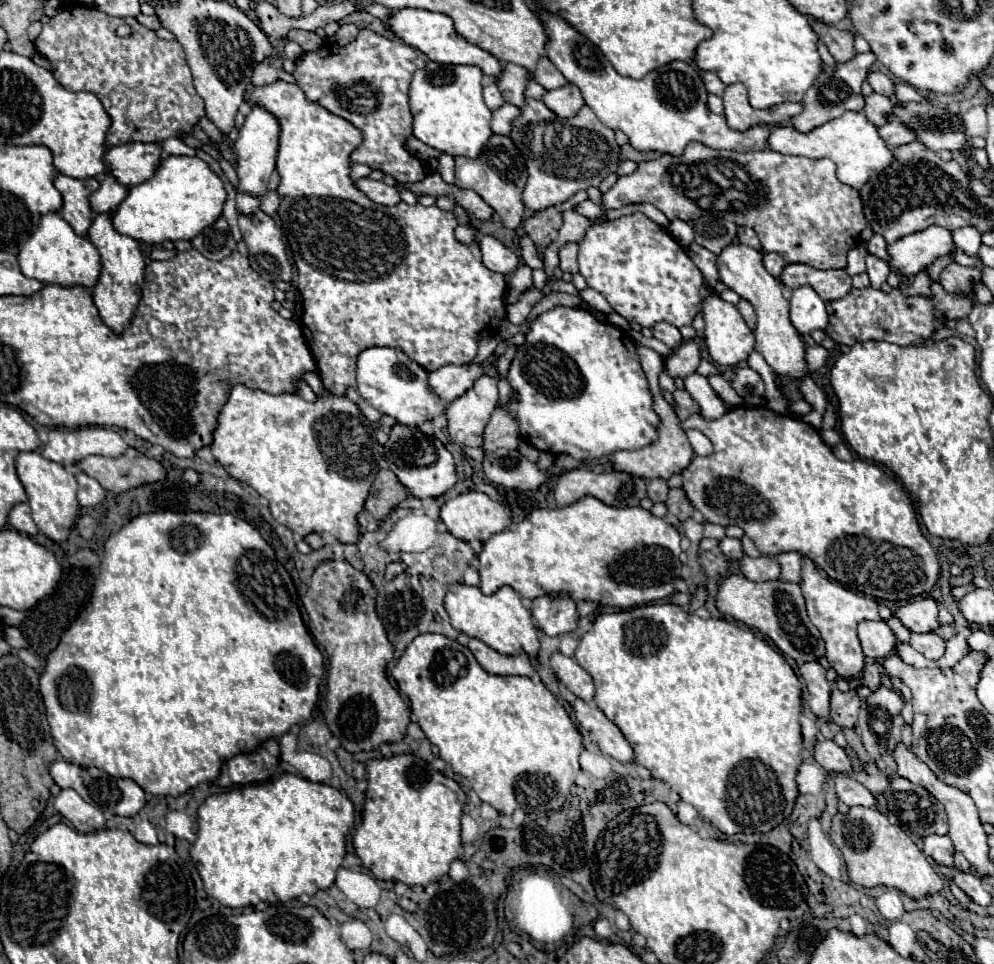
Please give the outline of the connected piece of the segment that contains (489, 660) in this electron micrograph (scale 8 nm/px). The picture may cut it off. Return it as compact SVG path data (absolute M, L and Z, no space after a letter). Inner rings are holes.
M470 638L468 648L472 650L478 664L488 674L494 674L494 676L528 676L530 680L538 680L538 670L534 668L534 664L530 662L530 658L526 654L504 656L504 654L498 654L496 650L488 648L478 638Z

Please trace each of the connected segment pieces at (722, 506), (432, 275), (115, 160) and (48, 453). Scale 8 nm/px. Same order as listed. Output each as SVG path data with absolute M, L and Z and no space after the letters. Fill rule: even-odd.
M734 406L732 410L728 410L722 418L718 420L704 420L702 416L698 414L692 414L688 420L684 420L682 424L682 430L690 430L690 428L696 428L700 432L704 432L704 436L710 438L712 446L714 446L714 452L710 456L694 456L692 462L688 464L688 468L684 468L682 474L682 488L690 500L690 504L702 512L704 520L706 522L712 522L712 524L720 524L720 526L730 526L730 524L736 524L744 530L744 534L756 544L756 548L762 552L762 554L768 554L768 556L776 556L780 552L800 552L804 556L808 556L818 568L822 568L830 578L846 584L848 588L852 590L858 590L858 592L864 592L876 600L908 600L908 598L914 598L914 596L920 596L928 590L934 588L936 580L938 580L938 572L940 572L940 564L938 564L938 556L934 552L934 548L930 546L930 542L924 538L918 522L916 522L916 514L914 514L914 508L912 508L912 502L910 498L906 496L906 492L902 490L902 486L898 484L898 480L886 472L882 472L876 464L872 462L866 462L866 460L850 460L850 462L844 462L844 460L838 460L832 450L822 442L820 434L814 432L814 428L798 418L792 418L792 416L786 416L786 414L778 414L766 406Z
M276 80L272 84L264 84L264 86L252 86L246 92L246 102L254 108L260 106L268 112L272 112L280 124L280 148L278 148L278 156L276 156L276 170L280 174L280 184L276 188L278 196L280 196L280 220L282 220L282 228L286 232L292 256L294 256L294 264L298 268L298 282L296 288L302 294L302 316L300 316L300 326L302 326L302 334L304 340L316 360L320 378L324 382L324 386L328 386L328 390L332 390L334 394L344 394L346 386L354 386L356 384L356 354L364 348L370 346L390 346L390 348L398 348L402 350L406 356L410 356L414 362L418 362L422 368L426 368L428 372L438 370L446 364L470 364L472 358L476 356L478 344L482 338L486 336L496 336L498 334L498 326L504 318L504 292L506 292L506 276L504 274L496 274L490 272L488 268L484 268L482 258L480 258L480 248L478 244L472 246L462 246L460 242L456 242L454 238L454 228L458 226L456 218L452 216L452 212L444 212L438 206L428 206L424 208L422 204L414 204L408 206L404 204L404 208L386 208L386 206L378 206L372 200L368 200L360 190L356 190L356 186L350 180L350 154L352 150L362 142L362 134L360 130L356 130L348 120L330 114L326 108L310 102L302 88L296 84L286 84L282 80Z
M124 144L108 148L104 154L104 164L108 176L112 176L122 186L136 186L148 180L158 162L160 162L160 148L158 144Z
M88 426L78 430L50 430L48 444L42 456L62 466L72 466L76 460L90 454L98 456L122 456L128 444L112 428Z

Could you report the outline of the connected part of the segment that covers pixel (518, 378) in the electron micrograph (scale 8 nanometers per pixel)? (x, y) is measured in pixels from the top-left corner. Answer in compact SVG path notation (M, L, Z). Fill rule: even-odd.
M556 306L552 310L546 310L542 312L536 320L530 322L530 328L526 332L526 342L522 346L518 346L516 350L516 356L510 364L510 370L508 370L508 376L506 376L510 388L512 388L512 400L508 402L508 412L510 416L518 422L520 426L520 436L524 442L528 442L530 446L542 450L542 452L550 452L550 454L570 454L572 458L576 460L588 460L588 458L598 458L602 454L610 456L612 452L616 450L636 450L636 448L642 448L642 446L648 446L652 442L656 442L656 426L658 426L658 416L654 414L652 410L652 396L650 396L650 390L648 390L648 382L646 382L646 376L640 368L640 360L638 360L638 354L636 354L636 346L632 342L632 338L612 326L610 322L602 322L598 320L592 312L584 310L584 308L570 308L570 306Z

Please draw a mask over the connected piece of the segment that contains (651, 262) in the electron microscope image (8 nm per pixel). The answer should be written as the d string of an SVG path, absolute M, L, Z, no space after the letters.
M640 212L590 226L580 242L578 264L588 286L600 292L622 318L642 328L658 322L682 328L700 312L700 288L704 286L700 270L668 230L664 232Z

